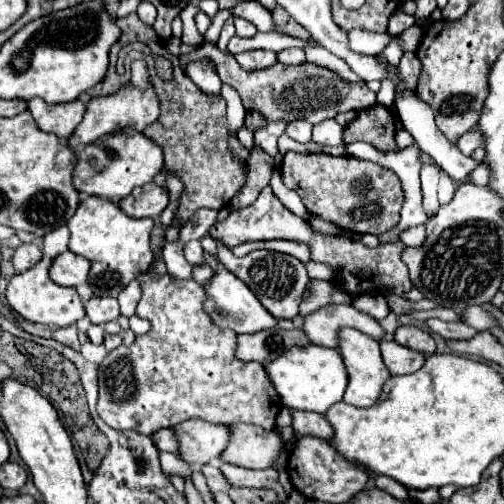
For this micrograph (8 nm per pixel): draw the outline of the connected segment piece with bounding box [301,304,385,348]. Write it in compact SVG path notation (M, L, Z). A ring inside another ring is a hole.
M329 304L307 316L301 316L301 330L307 334L309 342L327 348L337 348L337 332L345 326L361 330L375 340L381 340L385 334L373 316L347 304Z

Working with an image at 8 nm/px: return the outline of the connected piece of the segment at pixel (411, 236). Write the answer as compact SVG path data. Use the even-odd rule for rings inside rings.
M415 226L409 230L403 230L399 234L399 238L407 244L407 246L421 246L425 240L425 226Z

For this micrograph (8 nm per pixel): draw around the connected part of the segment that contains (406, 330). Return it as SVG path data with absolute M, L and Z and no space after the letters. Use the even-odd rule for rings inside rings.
M401 326L401 328L397 328L395 342L401 344L401 346L411 348L415 352L423 352L425 356L435 352L433 336L427 330L419 328L419 326Z

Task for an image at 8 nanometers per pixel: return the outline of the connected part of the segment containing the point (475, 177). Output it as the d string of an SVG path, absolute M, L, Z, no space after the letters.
M479 166L477 170L473 170L473 172L471 172L469 180L471 180L471 184L479 184L479 186L487 186L487 182L489 182L489 170L487 170L485 166Z

